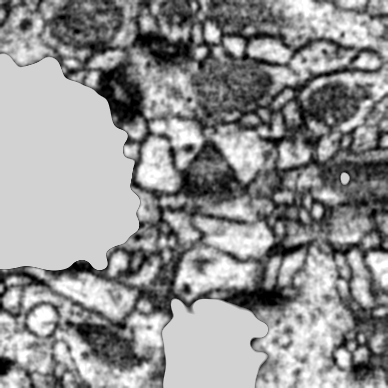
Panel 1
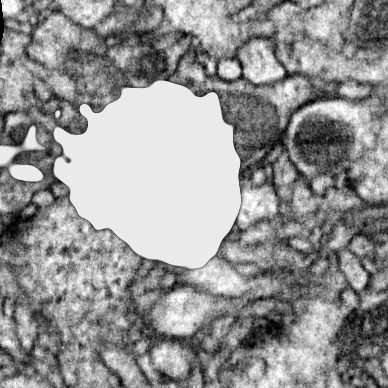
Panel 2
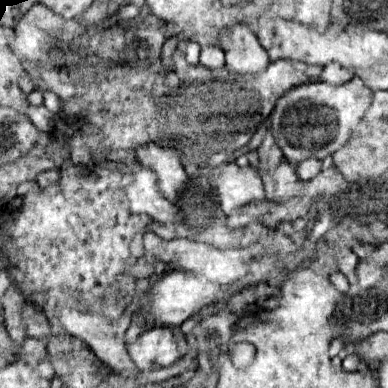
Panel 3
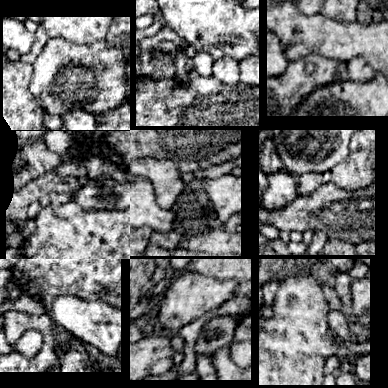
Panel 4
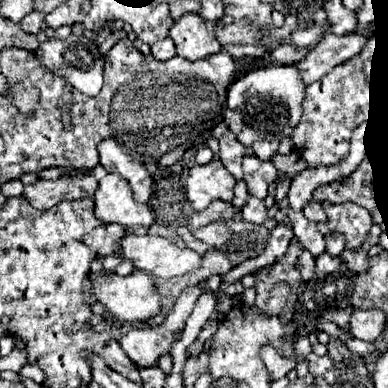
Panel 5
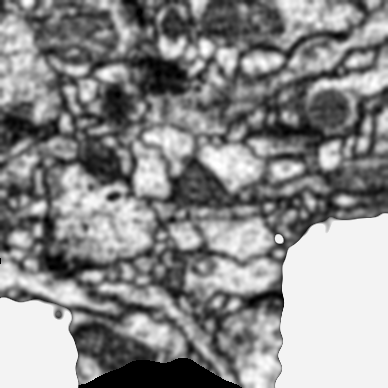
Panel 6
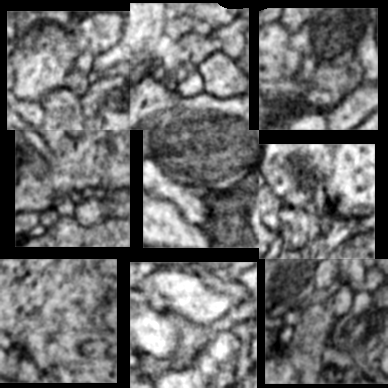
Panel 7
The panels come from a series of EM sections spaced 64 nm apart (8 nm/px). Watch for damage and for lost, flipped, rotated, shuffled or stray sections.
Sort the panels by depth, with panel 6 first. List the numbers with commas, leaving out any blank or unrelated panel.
6, 1, 4, 3, 2, 5, 7

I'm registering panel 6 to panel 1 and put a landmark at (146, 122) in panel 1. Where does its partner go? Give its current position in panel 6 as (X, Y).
(142, 132)

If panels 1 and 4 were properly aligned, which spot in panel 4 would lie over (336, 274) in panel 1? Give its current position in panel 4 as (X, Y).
(323, 301)

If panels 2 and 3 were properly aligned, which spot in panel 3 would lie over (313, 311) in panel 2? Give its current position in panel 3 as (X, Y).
(302, 295)

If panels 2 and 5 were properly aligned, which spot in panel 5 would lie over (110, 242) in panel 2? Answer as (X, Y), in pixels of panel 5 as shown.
(64, 234)

